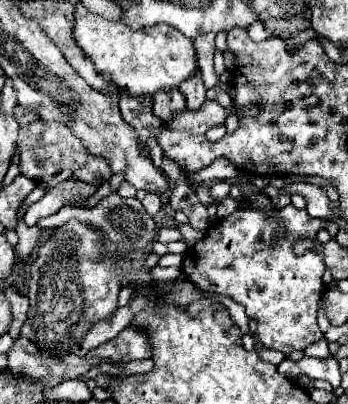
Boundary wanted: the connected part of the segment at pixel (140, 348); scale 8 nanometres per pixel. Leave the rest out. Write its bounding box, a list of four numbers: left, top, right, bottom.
[86,327,152,363]

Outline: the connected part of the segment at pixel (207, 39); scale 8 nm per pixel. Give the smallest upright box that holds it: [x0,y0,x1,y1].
[194,33,218,89]

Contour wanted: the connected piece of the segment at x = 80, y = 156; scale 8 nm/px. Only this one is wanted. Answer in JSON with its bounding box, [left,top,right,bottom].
[17,119,88,187]

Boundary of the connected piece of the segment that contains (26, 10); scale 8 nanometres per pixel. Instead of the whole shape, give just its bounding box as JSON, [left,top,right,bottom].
[20,1,118,91]

